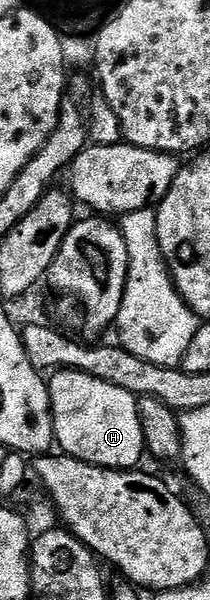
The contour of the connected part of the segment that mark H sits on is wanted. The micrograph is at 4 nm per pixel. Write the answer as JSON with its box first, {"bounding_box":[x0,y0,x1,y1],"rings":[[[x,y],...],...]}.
{"bounding_box":[49,371,146,471],"rings":[[[63,371],[49,376],[50,408],[54,418],[54,442],[61,454],[92,466],[129,471],[144,459],[146,442],[140,429],[138,399],[128,389],[116,389],[83,371]]]}

